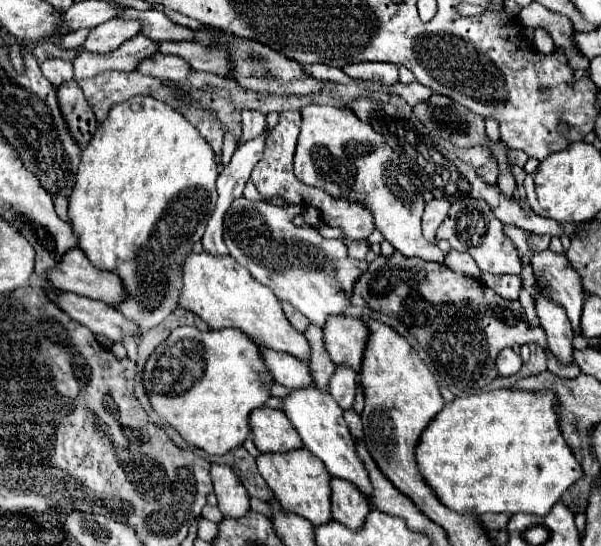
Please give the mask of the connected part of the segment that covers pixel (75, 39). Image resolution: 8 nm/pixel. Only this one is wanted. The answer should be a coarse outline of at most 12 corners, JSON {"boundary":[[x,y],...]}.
{"boundary":[[90,28],[79,29],[61,39],[61,48],[82,46]]}

